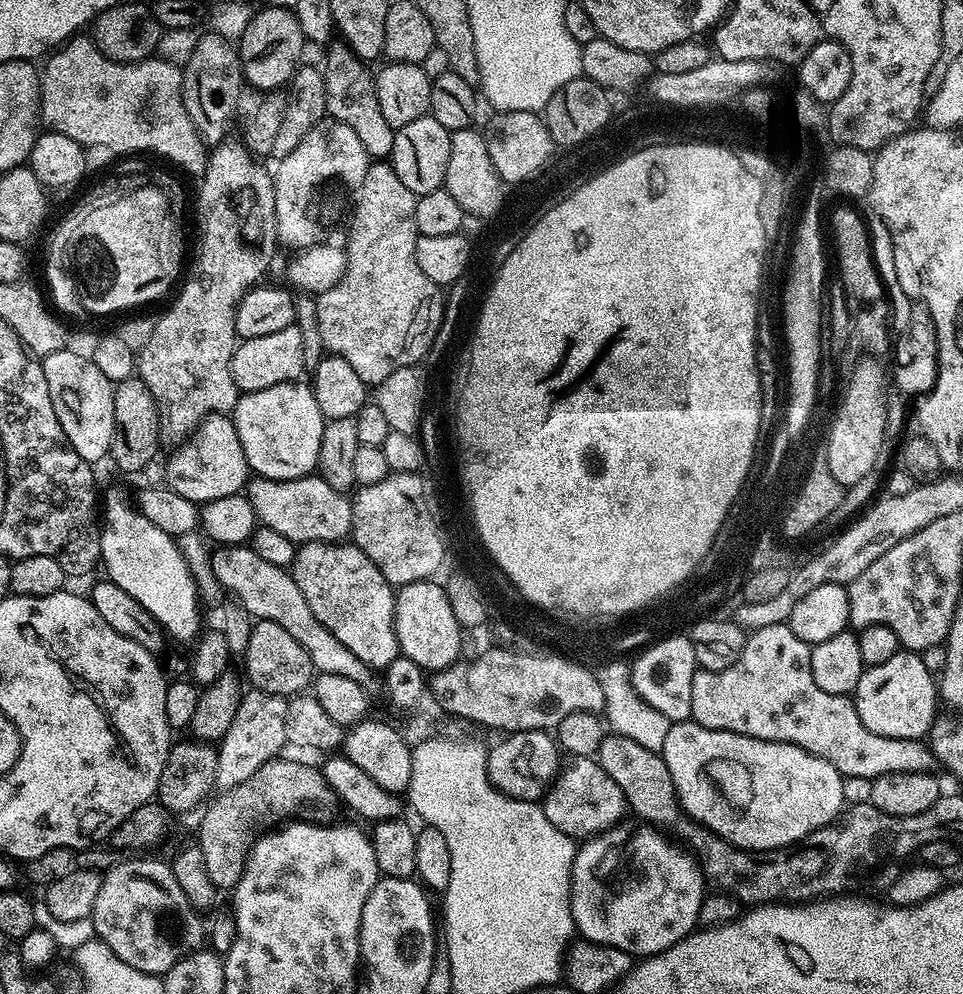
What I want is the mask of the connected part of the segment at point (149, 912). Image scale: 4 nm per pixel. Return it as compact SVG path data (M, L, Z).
M124 858L119 862L113 863L111 867L103 873L102 881L100 883L100 890L98 892L98 898L94 900L94 910L90 917L90 924L96 927L95 935L102 942L106 942L106 946L110 946L110 950L114 950L114 954L118 954L118 958L122 958L122 962L126 962L126 966L134 966L134 970L142 970L146 974L154 974L158 977L163 977L164 973L170 971L176 963L182 958L186 958L191 952L201 951L206 944L206 920L205 917L200 917L198 913L197 905L192 904L190 898L186 898L185 892L182 890L182 886L178 886L178 878L174 878L172 873L171 863L165 862L164 864L160 860L130 860L134 858Z

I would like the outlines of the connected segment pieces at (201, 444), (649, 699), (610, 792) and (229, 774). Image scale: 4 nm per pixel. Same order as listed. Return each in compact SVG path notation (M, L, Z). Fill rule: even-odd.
M231 415L208 416L173 452L176 453L168 460L166 484L178 494L182 494L182 498L193 500L197 506L203 506L214 498L226 498L235 492L245 491L250 479L250 469Z
M687 635L660 638L636 657L636 661L631 661L630 675L637 694L671 722L689 719L692 714L692 683L698 670L691 639Z
M576 758L571 763L568 769L565 767L559 773L543 797L542 807L546 818L550 818L552 825L558 826L562 834L580 842L613 831L624 812L626 816L624 795L618 782L602 770L599 760L595 758Z
M250 688L239 697L235 716L223 738L217 747L217 762L215 774L215 789L221 793L232 790L252 777L256 770L260 769L266 762L279 757L280 751L287 745L285 736L285 718L289 701L283 696L268 695L264 691Z

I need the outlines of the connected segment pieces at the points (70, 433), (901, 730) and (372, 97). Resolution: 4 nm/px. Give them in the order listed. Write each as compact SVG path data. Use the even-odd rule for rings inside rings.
M55 352L43 357L46 386L50 386L50 402L54 402L54 414L62 422L62 430L84 460L97 462L112 451L114 422L114 382L94 366L87 355L80 352Z
M902 650L894 654L894 658L882 662L882 666L864 669L854 693L854 703L862 722L867 728L874 730L874 734L886 738L920 740L932 732L934 728L932 719L936 716L936 708L938 709L937 677L928 669L928 664L924 659L923 655Z
M334 42L327 49L324 81L326 82L327 115L336 121L345 122L362 141L369 159L384 160L391 157L395 129L392 129L379 109L379 92L375 79L366 70L367 65L342 42Z

